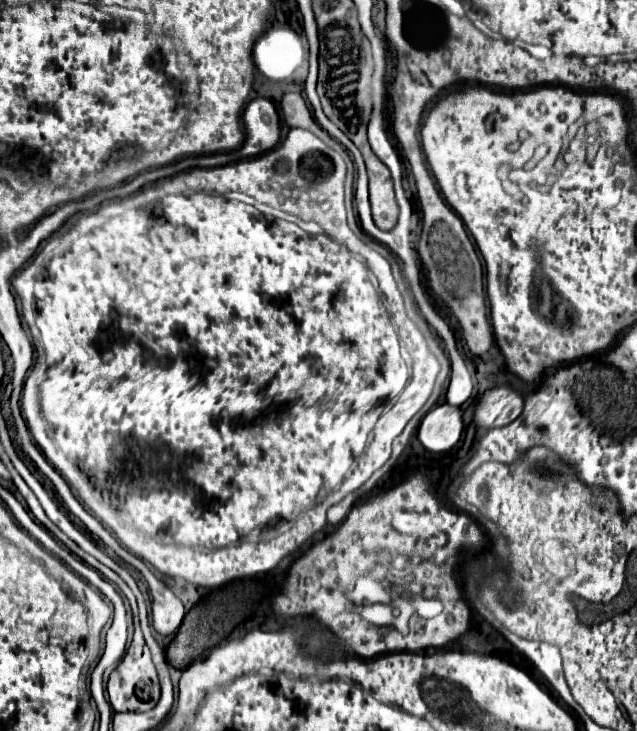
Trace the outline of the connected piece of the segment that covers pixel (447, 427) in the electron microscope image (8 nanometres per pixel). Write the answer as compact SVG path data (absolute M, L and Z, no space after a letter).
M451 404L435 406L419 426L419 442L429 452L447 452L451 450L463 432L461 410Z

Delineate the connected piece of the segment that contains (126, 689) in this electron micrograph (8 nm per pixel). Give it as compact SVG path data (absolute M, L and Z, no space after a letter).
M128 600L134 623L133 642L127 648L121 664L111 672L109 682L107 682L107 692L109 692L109 702L113 706L115 712L145 712L151 710L160 699L160 683L158 674L153 662L151 662L151 654L149 648L145 644L143 634L140 627L138 605L136 600Z

